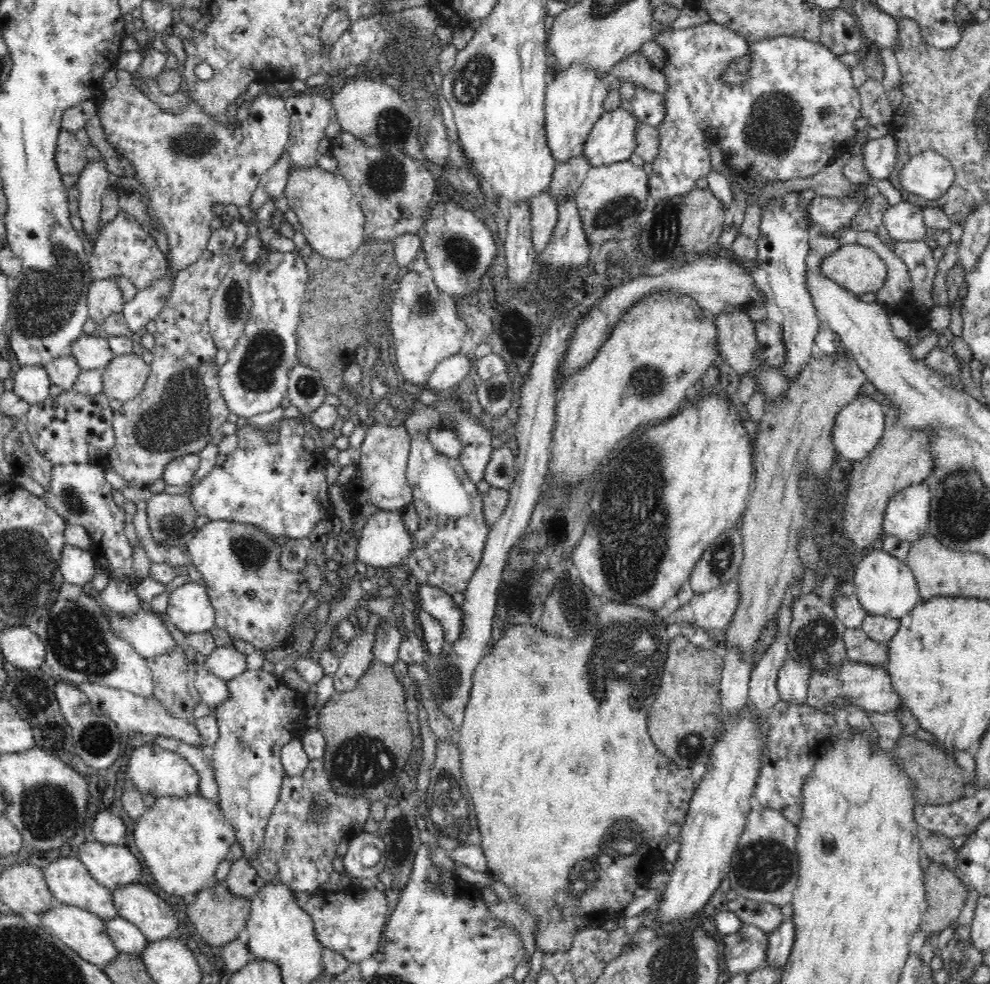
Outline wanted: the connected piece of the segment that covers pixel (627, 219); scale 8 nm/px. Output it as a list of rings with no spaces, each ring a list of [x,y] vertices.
[[[630,159],[591,167],[584,182],[574,194],[590,247],[612,240],[619,230],[627,229],[637,222],[640,212],[646,208],[648,194],[649,176],[643,168],[636,166]]]

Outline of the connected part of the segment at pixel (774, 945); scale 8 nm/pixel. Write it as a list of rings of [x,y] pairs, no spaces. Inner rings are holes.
[[[788,918],[769,934],[765,964],[773,968],[783,968],[790,959],[792,946],[794,946],[794,921]]]

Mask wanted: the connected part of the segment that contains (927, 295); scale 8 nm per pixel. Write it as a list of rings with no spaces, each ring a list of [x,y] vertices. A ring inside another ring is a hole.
[[[893,239],[890,242],[890,248],[908,267],[912,278],[913,291],[911,294],[914,301],[917,305],[930,310],[935,305],[932,300],[932,290],[937,270],[932,242]]]

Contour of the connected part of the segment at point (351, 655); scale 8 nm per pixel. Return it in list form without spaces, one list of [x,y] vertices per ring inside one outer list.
[[[356,612],[362,620],[361,623],[351,623],[350,628],[356,632],[343,655],[339,658],[338,670],[332,675],[334,690],[346,692],[354,690],[358,680],[364,676],[364,672],[370,668],[375,658],[374,642],[376,642],[377,631],[382,620],[377,614]]]

